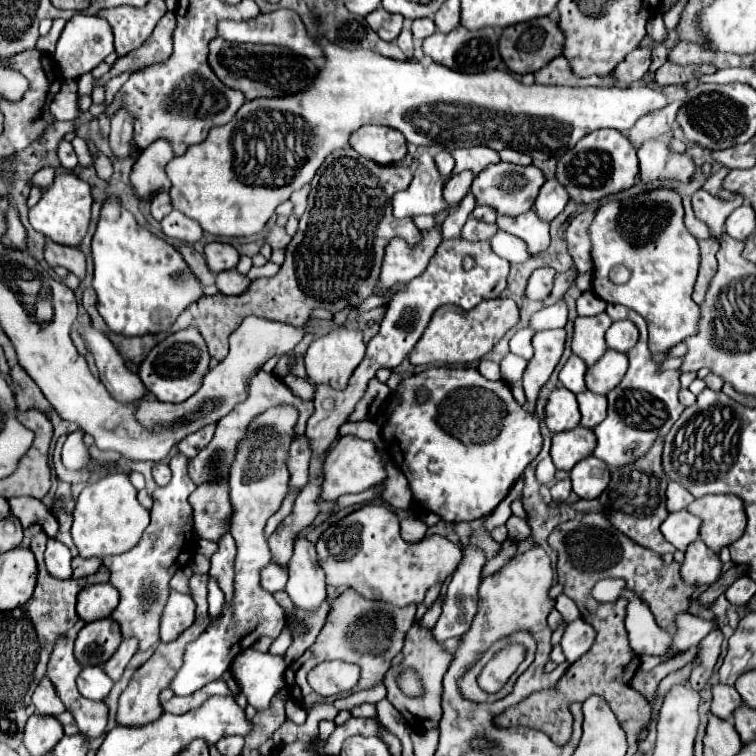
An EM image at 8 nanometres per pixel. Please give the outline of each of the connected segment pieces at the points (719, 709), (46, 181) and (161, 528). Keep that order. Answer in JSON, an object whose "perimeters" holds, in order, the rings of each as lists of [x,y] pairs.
{"perimeters":[[[[724,684],[712,686],[712,714],[714,716],[722,720],[732,720],[740,704],[742,704],[742,698],[734,686],[724,686]]],[[[44,166],[40,168],[34,178],[32,178],[32,186],[40,186],[40,188],[48,188],[54,180],[54,168],[52,166]]],[[[176,454],[174,458],[170,458],[172,480],[168,486],[158,486],[154,490],[154,506],[150,510],[152,522],[144,530],[140,542],[120,556],[104,558],[104,566],[112,574],[110,584],[120,592],[120,604],[112,612],[112,618],[120,624],[124,638],[138,638],[140,650],[146,650],[160,642],[158,626],[160,612],[168,598],[168,582],[174,576],[174,572],[186,566],[194,556],[194,550],[190,550],[190,546],[194,546],[194,538],[192,506],[188,504],[188,496],[196,490],[196,484],[188,478],[188,462],[190,458],[184,454]]]]}

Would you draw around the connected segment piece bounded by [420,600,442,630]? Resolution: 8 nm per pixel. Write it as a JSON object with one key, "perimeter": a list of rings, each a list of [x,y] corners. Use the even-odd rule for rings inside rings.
{"perimeter":[[[436,600],[434,602],[434,606],[422,616],[422,620],[420,620],[420,628],[424,628],[424,630],[430,630],[434,624],[436,624],[436,620],[438,620],[438,616],[440,616],[440,602]]]}

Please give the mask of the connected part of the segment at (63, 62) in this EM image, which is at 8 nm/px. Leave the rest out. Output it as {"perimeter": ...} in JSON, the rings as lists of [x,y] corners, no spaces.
{"perimeter":[[[74,14],[68,22],[66,28],[62,30],[62,36],[58,40],[54,60],[62,72],[64,78],[78,80],[82,74],[92,72],[104,58],[114,52],[114,38],[112,38],[112,28],[104,18],[98,16],[86,16],[86,14]]]}

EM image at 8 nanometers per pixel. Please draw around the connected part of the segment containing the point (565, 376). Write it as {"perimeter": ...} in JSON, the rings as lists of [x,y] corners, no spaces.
{"perimeter":[[[570,356],[568,362],[564,364],[564,368],[560,370],[560,382],[574,394],[584,392],[586,384],[584,384],[584,374],[586,374],[586,364],[582,358],[578,356]]]}

